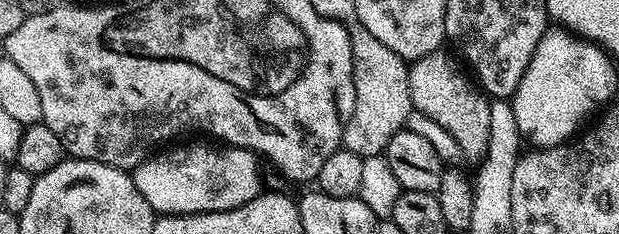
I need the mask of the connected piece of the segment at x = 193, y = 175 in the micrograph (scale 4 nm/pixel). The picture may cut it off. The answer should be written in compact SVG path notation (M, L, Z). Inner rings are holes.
M178 146L175 150L163 149L161 152L151 153L132 171L135 186L158 216L207 214L240 208L248 204L248 200L252 200L257 194L263 193L262 170L258 167L260 158L253 150L245 150L239 146L226 146L221 149L209 150L206 146Z

